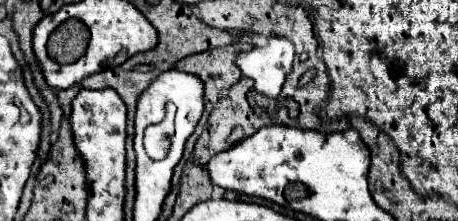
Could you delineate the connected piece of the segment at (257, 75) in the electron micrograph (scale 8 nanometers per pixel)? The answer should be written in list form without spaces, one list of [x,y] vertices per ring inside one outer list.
[[[270,38],[264,48],[236,54],[236,66],[254,66],[252,78],[258,92],[280,92],[286,74],[292,70],[292,60],[294,44],[286,38]]]

